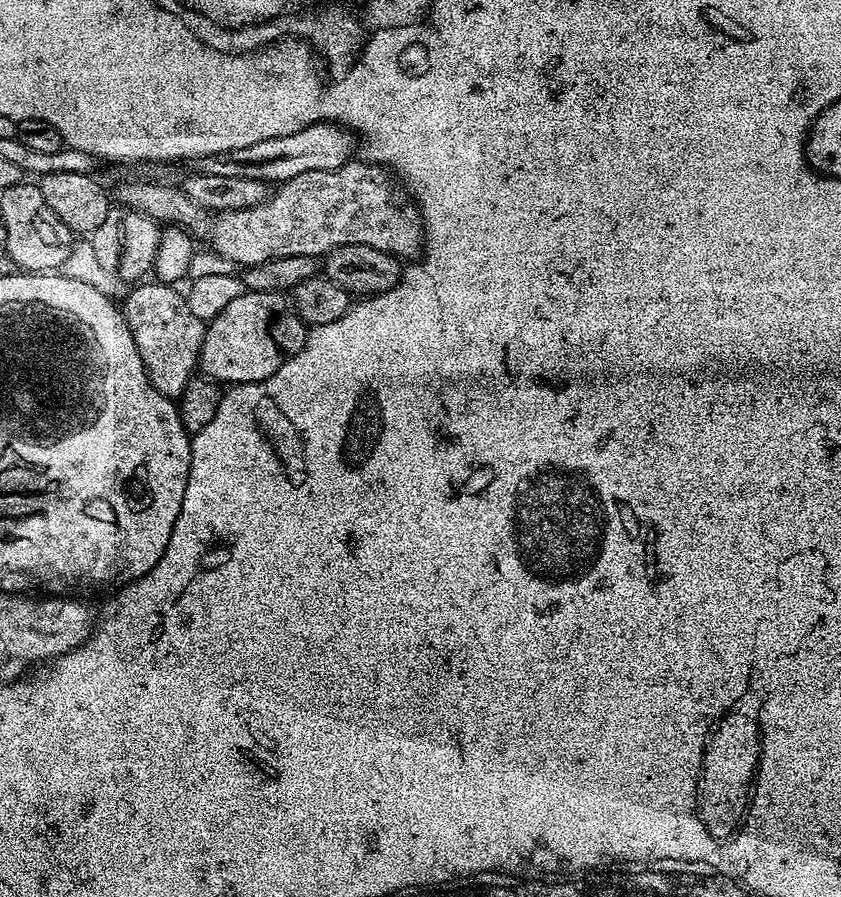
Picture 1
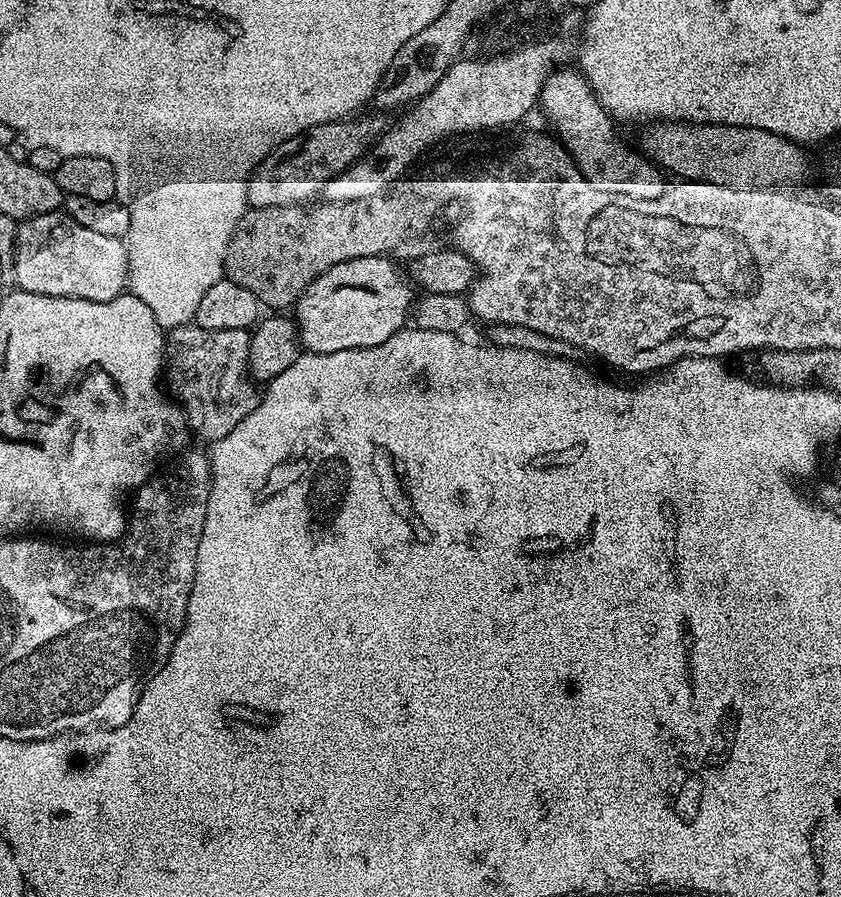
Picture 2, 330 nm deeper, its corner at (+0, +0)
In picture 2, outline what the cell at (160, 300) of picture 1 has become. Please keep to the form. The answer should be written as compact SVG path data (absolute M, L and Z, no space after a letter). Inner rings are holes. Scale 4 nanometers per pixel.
M193 322L167 333L164 346L167 387L170 392L172 387L171 395L178 401L189 429L195 435L197 432L205 442L226 438L226 434L230 434L230 430L234 430L234 426L238 426L238 422L260 403L261 393L249 375L249 350L250 332L247 328L211 332Z

